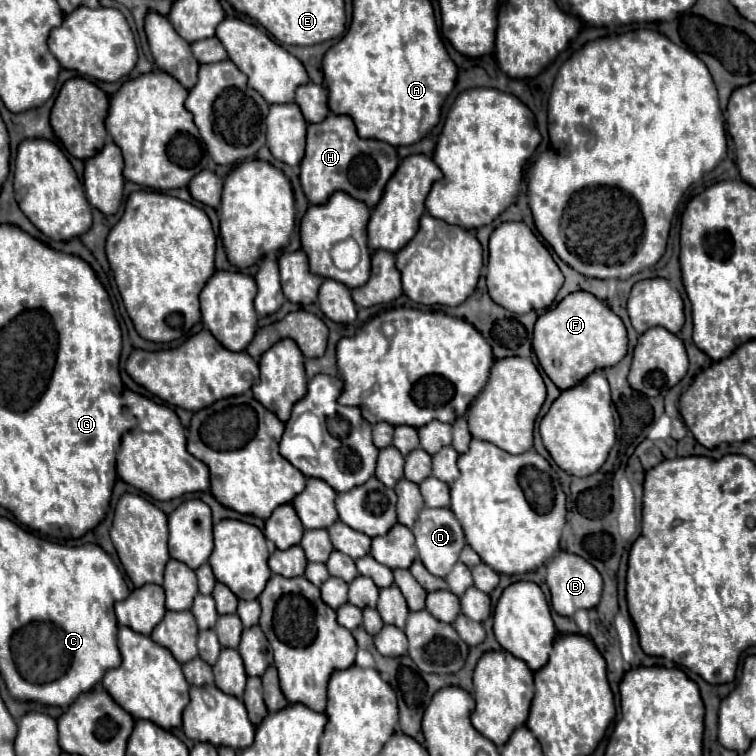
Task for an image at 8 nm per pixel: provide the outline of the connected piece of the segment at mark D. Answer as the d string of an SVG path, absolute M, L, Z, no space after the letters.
M423 508L419 512L419 518L413 526L413 534L415 534L415 544L419 550L419 558L425 564L425 568L435 574L445 578L453 564L459 560L459 552L465 546L465 536L463 536L463 528L459 524L459 520L455 518L455 514L449 508Z

